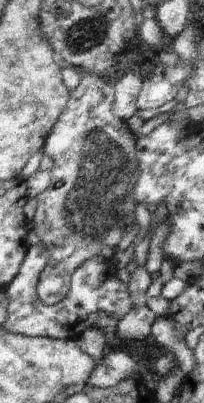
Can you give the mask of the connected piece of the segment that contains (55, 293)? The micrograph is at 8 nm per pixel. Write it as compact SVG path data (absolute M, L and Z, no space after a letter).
M83 73L81 84L70 93L70 102L67 105L65 111L63 111L62 116L59 118L57 124L54 126L54 130L50 132L47 137L46 146L44 147L44 152L53 160L53 169L50 171L52 174L52 183L47 190L44 190L37 197L37 208L34 215L33 221L30 227L39 236L40 242L43 242L47 249L50 250L50 261L42 270L40 281L38 284L38 295L40 299L48 305L56 305L63 299L67 298L72 287L72 276L74 272L78 270L86 260L93 258L94 256L101 255L103 244L109 246L111 249L115 249L117 244L121 242L121 238L124 235L124 226L131 221L135 221L135 206L139 203L134 197L135 185L138 183L141 167L136 159L136 152L138 150L138 143L135 134L129 130L129 126L124 120L121 120L114 113L114 102L116 99L116 90L114 86L106 83L100 75L92 75L91 73Z

